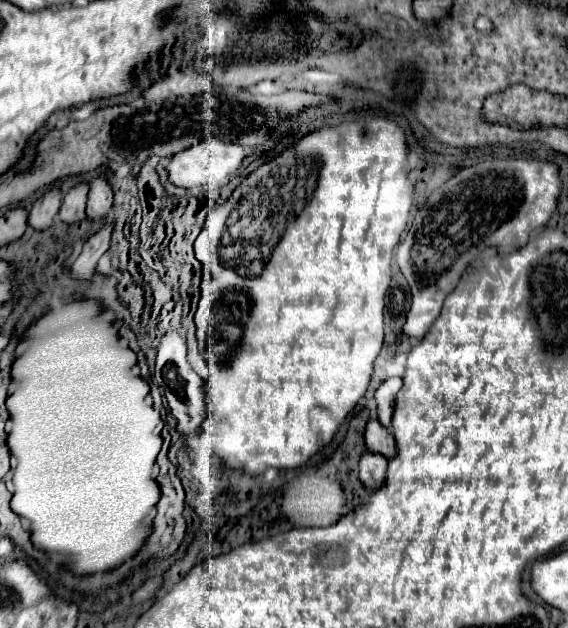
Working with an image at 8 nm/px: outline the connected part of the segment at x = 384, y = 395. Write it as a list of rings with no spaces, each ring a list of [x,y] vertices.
[[[388,378],[382,382],[382,386],[376,390],[376,400],[378,400],[378,420],[390,428],[392,412],[394,412],[394,398],[402,386],[400,378]]]

